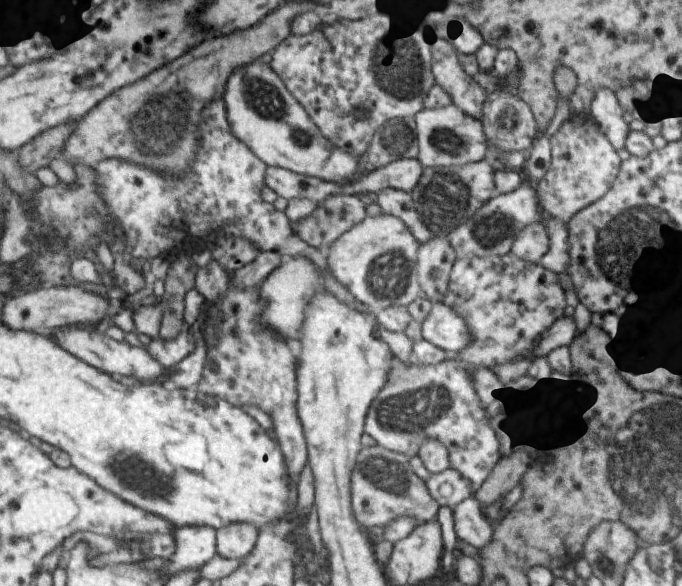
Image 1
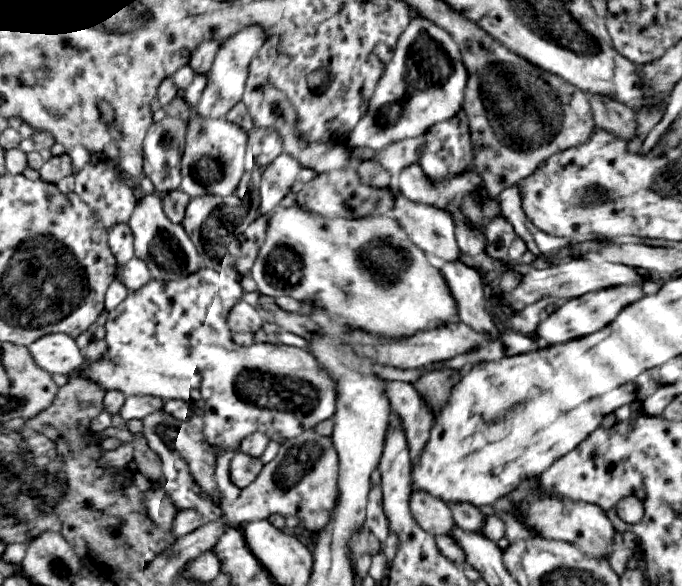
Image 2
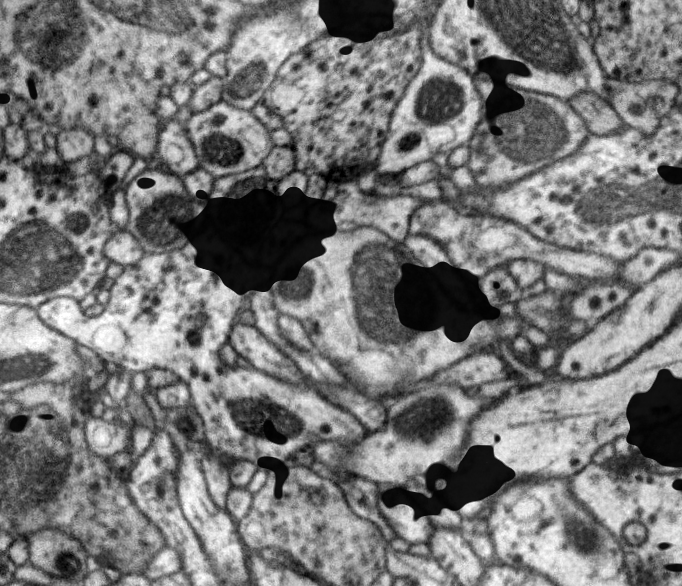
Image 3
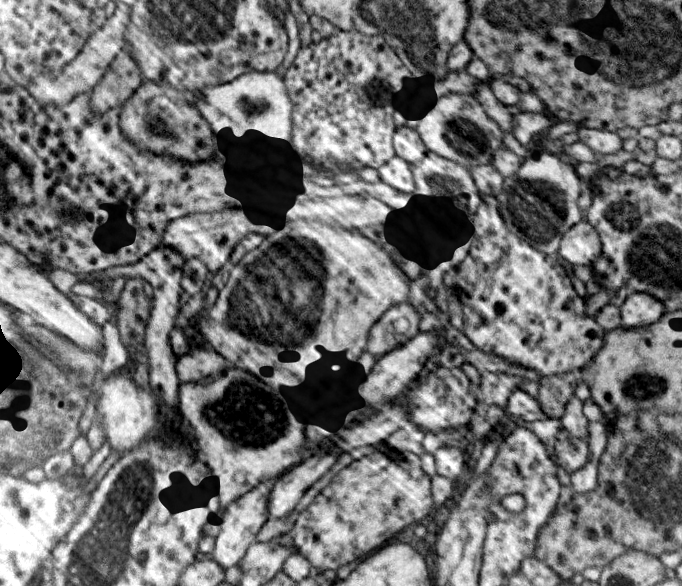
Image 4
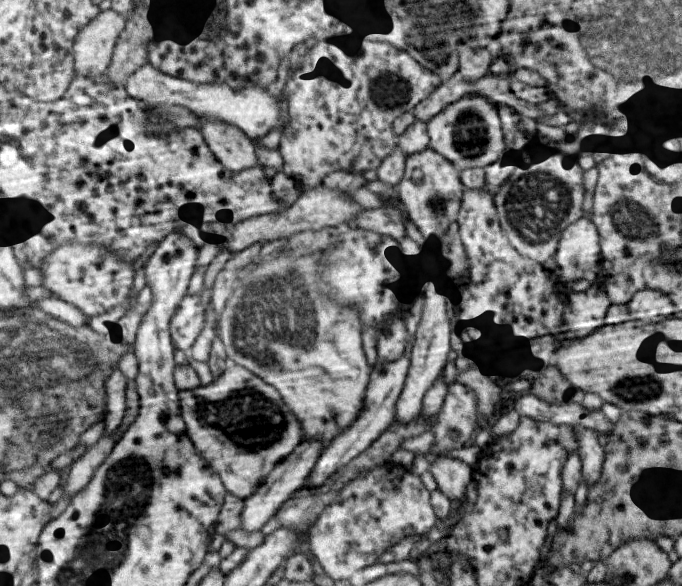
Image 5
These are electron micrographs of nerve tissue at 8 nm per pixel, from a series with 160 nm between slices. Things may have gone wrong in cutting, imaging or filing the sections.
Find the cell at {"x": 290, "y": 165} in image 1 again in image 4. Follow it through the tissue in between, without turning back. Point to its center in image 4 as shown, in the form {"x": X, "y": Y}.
{"x": 255, "y": 109}

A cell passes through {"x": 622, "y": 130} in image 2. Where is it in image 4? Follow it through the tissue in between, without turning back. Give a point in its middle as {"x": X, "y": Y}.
{"x": 122, "y": 79}

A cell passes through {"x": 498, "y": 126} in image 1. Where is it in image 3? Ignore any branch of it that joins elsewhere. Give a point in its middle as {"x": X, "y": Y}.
{"x": 175, "y": 152}

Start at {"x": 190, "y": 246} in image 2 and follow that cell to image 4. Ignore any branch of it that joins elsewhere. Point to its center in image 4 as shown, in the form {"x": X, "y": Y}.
{"x": 536, "y": 208}

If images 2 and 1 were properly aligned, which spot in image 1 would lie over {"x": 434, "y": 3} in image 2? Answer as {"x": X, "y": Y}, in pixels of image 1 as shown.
{"x": 247, "y": 34}

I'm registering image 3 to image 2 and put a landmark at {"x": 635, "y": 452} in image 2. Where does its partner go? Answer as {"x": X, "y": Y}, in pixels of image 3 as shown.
{"x": 637, "y": 483}

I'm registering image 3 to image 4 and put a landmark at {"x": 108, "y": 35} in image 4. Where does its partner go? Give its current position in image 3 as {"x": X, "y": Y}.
{"x": 584, "y": 55}

